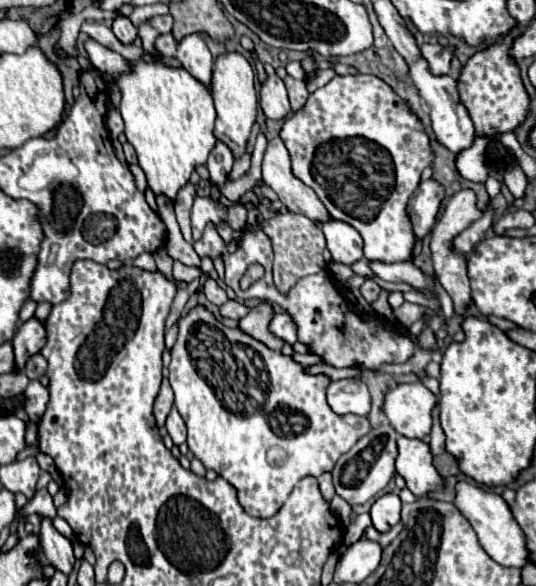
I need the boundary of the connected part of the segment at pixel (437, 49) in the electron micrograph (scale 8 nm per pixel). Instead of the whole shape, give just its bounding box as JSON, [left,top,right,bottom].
[419,44,453,76]

